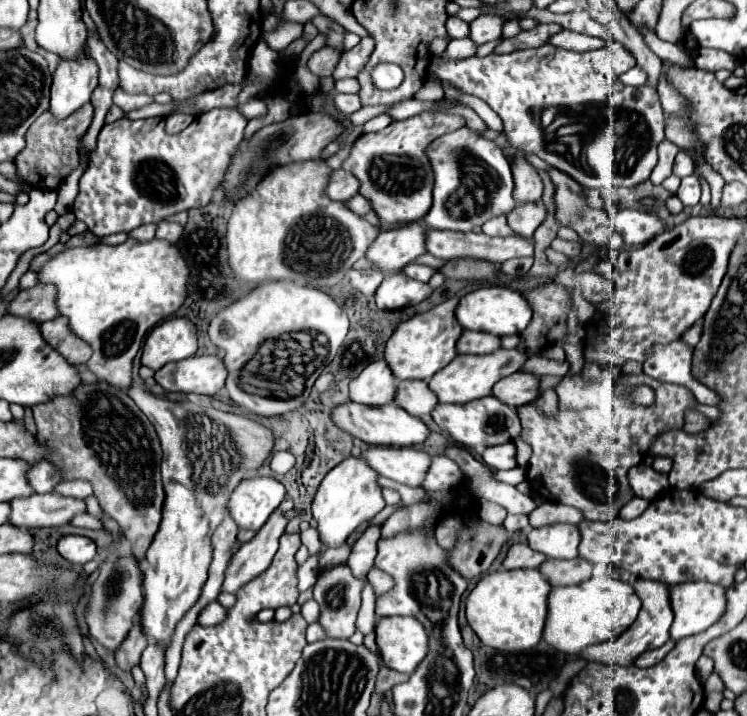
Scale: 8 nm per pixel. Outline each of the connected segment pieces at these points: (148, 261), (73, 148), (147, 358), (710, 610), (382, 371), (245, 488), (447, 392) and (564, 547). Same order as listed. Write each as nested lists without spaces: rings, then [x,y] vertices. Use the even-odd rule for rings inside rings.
[[[129,238],[127,242],[117,246],[95,244],[85,248],[69,248],[63,254],[49,260],[43,270],[39,270],[41,282],[57,286],[59,314],[67,316],[71,320],[71,330],[79,338],[89,342],[93,348],[93,356],[87,362],[87,368],[99,380],[105,380],[121,390],[127,390],[127,386],[133,384],[131,366],[135,354],[141,348],[145,332],[149,332],[157,322],[171,316],[183,306],[187,298],[187,278],[189,266],[185,266],[185,258],[181,258],[177,246],[159,238],[153,238],[149,242],[137,242]]]
[[[89,102],[81,106],[77,114],[61,122],[57,122],[49,112],[41,114],[25,134],[25,140],[27,140],[25,150],[15,158],[17,176],[31,188],[57,190],[61,182],[79,166],[79,140],[87,132],[91,118],[93,118],[93,106]]]
[[[167,318],[157,324],[143,346],[141,362],[151,370],[163,368],[167,362],[177,362],[197,352],[197,330],[189,318]]]
[[[679,582],[677,586],[669,586],[669,598],[671,598],[673,614],[675,614],[675,620],[671,626],[671,638],[675,642],[685,636],[707,630],[711,624],[715,624],[721,618],[727,606],[725,588],[717,584],[709,584],[709,582]]]
[[[383,360],[371,362],[351,384],[349,394],[353,402],[367,406],[383,406],[395,398],[395,378]]]
[[[247,478],[229,498],[229,516],[239,528],[259,530],[285,498],[285,486],[275,478]]]
[[[499,348],[491,354],[483,354],[483,356],[457,356],[457,358],[453,358],[453,362],[449,362],[449,366],[445,366],[445,370],[439,370],[429,380],[429,388],[437,394],[439,402],[467,404],[471,400],[489,396],[491,388],[501,378],[517,372],[525,360],[527,360],[527,356],[521,354],[519,350],[503,350],[503,348]]]
[[[547,524],[527,534],[529,546],[549,558],[577,558],[579,538],[575,524]]]

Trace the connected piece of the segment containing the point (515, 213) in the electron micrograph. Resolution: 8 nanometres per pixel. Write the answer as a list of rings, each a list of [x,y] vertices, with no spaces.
[[[521,202],[509,214],[507,222],[513,230],[537,230],[537,226],[545,220],[547,208],[543,202]]]

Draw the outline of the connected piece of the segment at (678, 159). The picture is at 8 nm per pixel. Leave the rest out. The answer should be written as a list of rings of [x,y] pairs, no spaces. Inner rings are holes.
[[[679,150],[679,154],[675,156],[675,164],[673,164],[673,174],[675,176],[679,176],[679,178],[685,178],[685,176],[689,176],[689,174],[693,174],[693,158],[687,154],[687,152],[683,152],[683,150]]]

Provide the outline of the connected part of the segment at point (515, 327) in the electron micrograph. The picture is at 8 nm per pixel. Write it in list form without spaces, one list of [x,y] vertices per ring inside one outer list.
[[[491,286],[465,294],[455,308],[455,318],[465,330],[479,330],[495,336],[507,336],[507,334],[519,334],[521,330],[527,328],[527,324],[531,322],[531,308],[525,304],[525,298],[519,292],[501,286]]]

